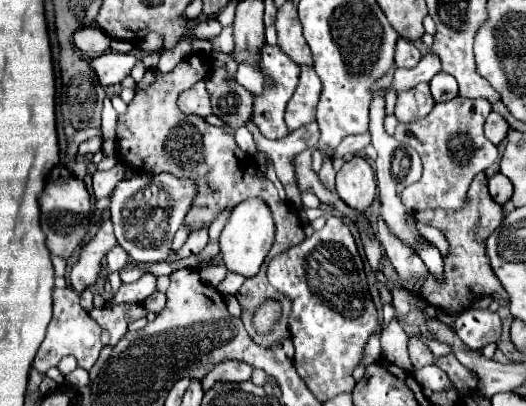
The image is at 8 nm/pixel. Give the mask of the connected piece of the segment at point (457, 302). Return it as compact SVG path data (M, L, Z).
M478 173L468 189L466 205L458 211L452 209L426 209L418 211L416 219L440 229L446 239L450 241L450 255L444 257L444 275L446 279L438 283L432 275L426 279L426 303L446 311L446 313L460 313L472 307L472 303L484 295L490 295L494 299L506 301L508 295L502 289L500 281L496 279L490 259L486 255L486 239L492 235L492 231L502 223L502 207L490 197L488 193L488 177L486 173Z

